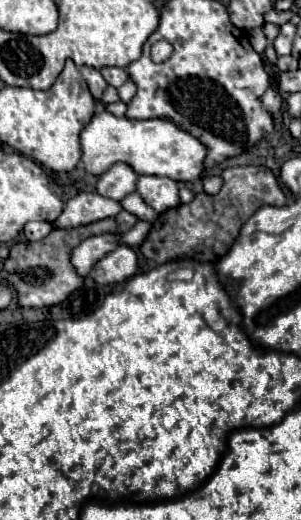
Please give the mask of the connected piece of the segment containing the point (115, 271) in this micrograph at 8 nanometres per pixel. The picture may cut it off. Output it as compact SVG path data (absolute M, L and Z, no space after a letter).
M118 245L114 251L110 251L94 265L90 277L100 285L110 285L126 281L136 273L136 269L136 253L128 245Z

